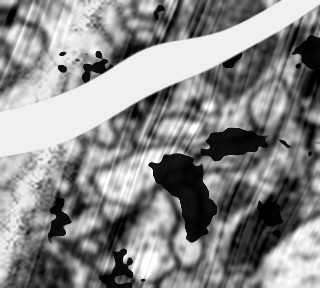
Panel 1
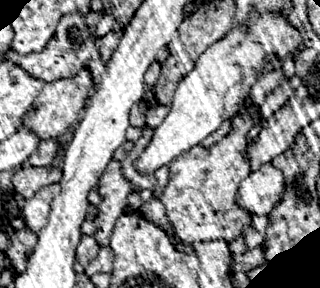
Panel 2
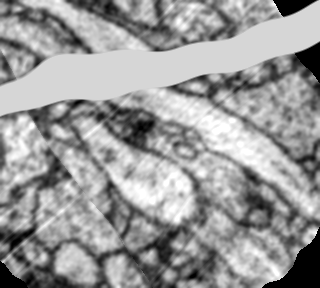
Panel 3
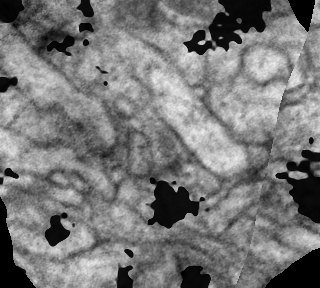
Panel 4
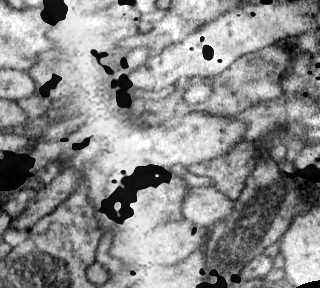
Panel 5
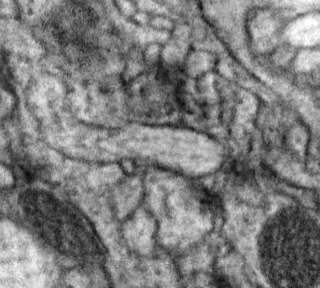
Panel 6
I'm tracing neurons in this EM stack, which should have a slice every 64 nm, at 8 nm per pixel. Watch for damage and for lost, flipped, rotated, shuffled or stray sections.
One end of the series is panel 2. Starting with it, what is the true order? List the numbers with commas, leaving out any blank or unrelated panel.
2, 3, 5, 4, 6, 1

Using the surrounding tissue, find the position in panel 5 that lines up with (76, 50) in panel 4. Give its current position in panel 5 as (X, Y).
(268, 72)

